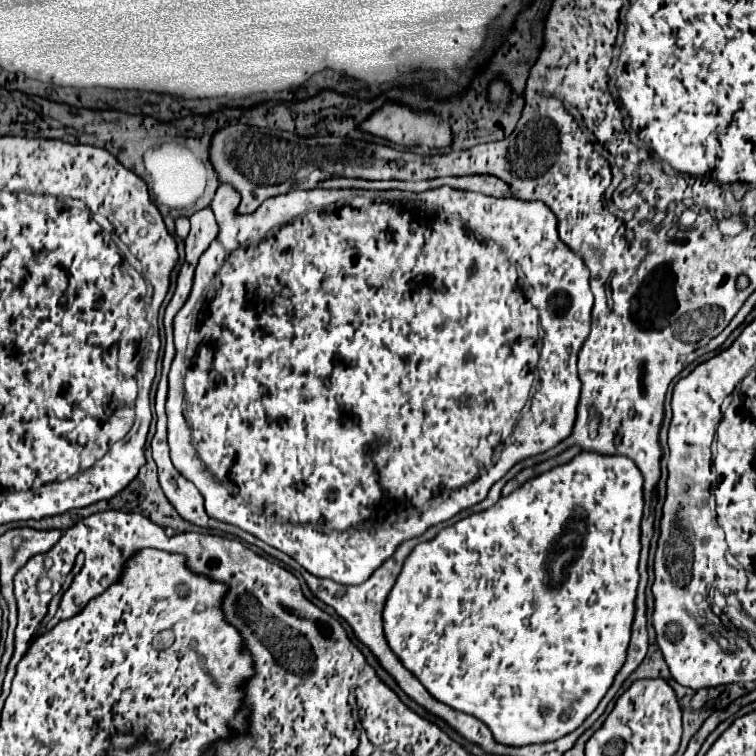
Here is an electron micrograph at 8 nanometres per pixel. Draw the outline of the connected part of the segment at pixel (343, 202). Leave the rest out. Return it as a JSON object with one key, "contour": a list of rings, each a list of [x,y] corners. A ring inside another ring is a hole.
{"contour":[[[229,184],[218,187],[210,204],[220,232],[212,240],[208,250],[200,256],[200,262],[198,262],[196,272],[194,272],[194,284],[192,284],[192,290],[190,290],[190,296],[188,296],[186,304],[180,308],[180,312],[176,314],[176,318],[173,320],[176,355],[168,374],[170,390],[168,390],[165,405],[167,441],[170,444],[172,464],[182,476],[186,476],[186,480],[190,480],[200,490],[200,494],[202,494],[202,498],[206,502],[206,512],[208,512],[210,518],[220,520],[220,522],[228,522],[232,526],[238,526],[238,528],[254,534],[256,538],[260,538],[268,546],[274,546],[274,548],[286,552],[290,558],[294,558],[300,566],[304,566],[314,576],[330,578],[330,580],[334,580],[338,584],[348,584],[348,586],[362,584],[364,580],[370,578],[370,574],[384,560],[388,560],[394,554],[398,544],[402,544],[408,538],[416,538],[426,528],[430,528],[430,526],[434,526],[438,522],[446,522],[452,516],[456,516],[458,512],[482,502],[488,496],[488,490],[492,488],[492,484],[498,482],[514,464],[554,448],[556,444],[560,444],[564,438],[568,438],[572,434],[572,428],[574,428],[574,422],[576,422],[578,398],[580,398],[580,380],[578,380],[578,372],[576,372],[576,356],[578,356],[578,350],[582,348],[582,344],[584,344],[584,340],[588,338],[588,332],[590,332],[590,312],[592,312],[592,292],[590,292],[590,286],[588,286],[590,274],[588,274],[588,268],[586,268],[584,260],[574,250],[566,248],[566,244],[562,244],[562,240],[558,238],[556,216],[546,208],[546,204],[542,204],[540,200],[518,200],[514,196],[494,198],[494,196],[486,196],[486,194],[478,194],[478,192],[454,190],[450,186],[432,188],[432,190],[426,190],[426,192],[420,192],[420,194],[400,192],[400,190],[354,190],[354,188],[342,188],[342,190],[330,188],[330,190],[308,190],[308,192],[306,190],[294,190],[290,194],[268,198],[252,214],[238,214],[239,204],[240,194]],[[532,384],[540,384],[540,386],[536,386],[536,394],[530,398],[532,400],[530,414],[522,414],[522,408],[528,402],[528,394],[530,394]]]}

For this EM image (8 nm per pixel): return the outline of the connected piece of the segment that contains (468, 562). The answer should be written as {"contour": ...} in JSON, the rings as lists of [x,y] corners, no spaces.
{"contour":[[[580,452],[568,464],[556,466],[532,480],[510,496],[500,498],[492,508],[472,514],[450,528],[444,528],[434,540],[418,544],[406,558],[402,572],[386,600],[384,634],[402,660],[402,664],[422,682],[422,686],[440,702],[458,712],[466,712],[482,720],[494,738],[508,746],[526,746],[532,742],[556,740],[574,728],[598,706],[614,676],[624,664],[634,618],[634,598],[638,586],[638,556],[640,556],[640,520],[642,520],[642,474],[626,456],[602,456],[594,452]]]}

